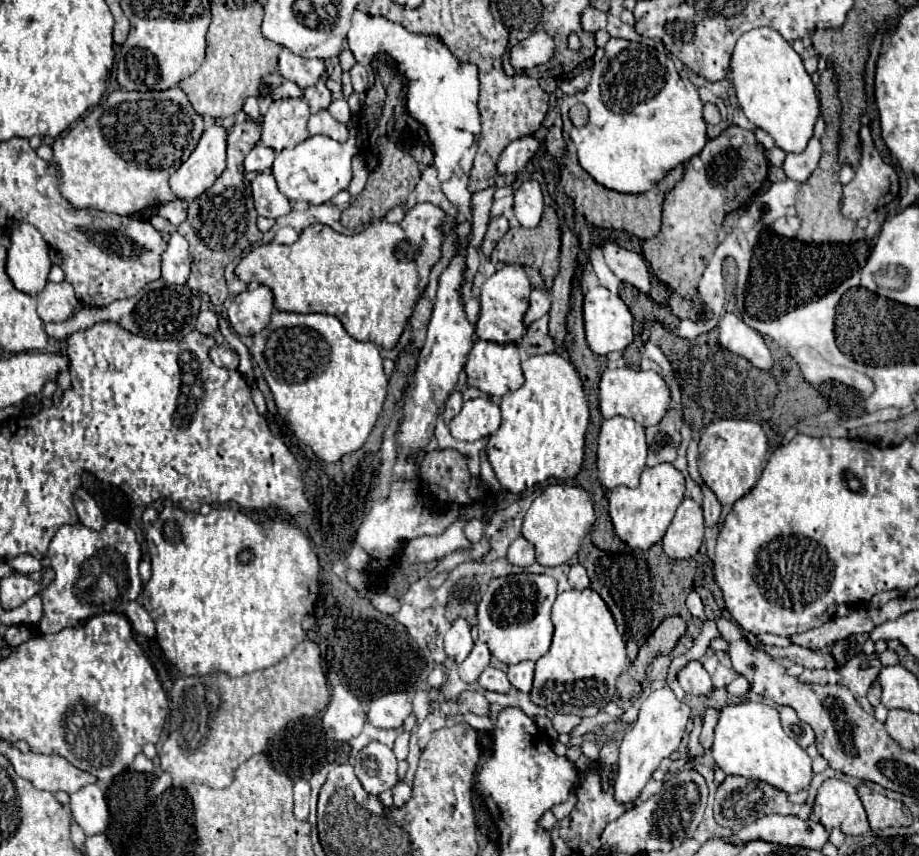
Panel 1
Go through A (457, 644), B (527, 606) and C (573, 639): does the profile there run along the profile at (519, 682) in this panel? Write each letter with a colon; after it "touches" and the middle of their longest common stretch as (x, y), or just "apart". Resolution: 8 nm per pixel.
A: apart
B: touches (522, 660)
C: touches (532, 677)

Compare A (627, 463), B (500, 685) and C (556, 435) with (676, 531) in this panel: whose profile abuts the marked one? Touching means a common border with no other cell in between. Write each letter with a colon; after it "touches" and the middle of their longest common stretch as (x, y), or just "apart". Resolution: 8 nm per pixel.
A: apart
B: apart
C: apart

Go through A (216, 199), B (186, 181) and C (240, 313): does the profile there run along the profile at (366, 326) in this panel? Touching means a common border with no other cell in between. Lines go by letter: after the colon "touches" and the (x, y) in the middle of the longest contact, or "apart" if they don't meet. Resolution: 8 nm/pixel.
A: touches (249, 248)
B: apart
C: touches (270, 290)

